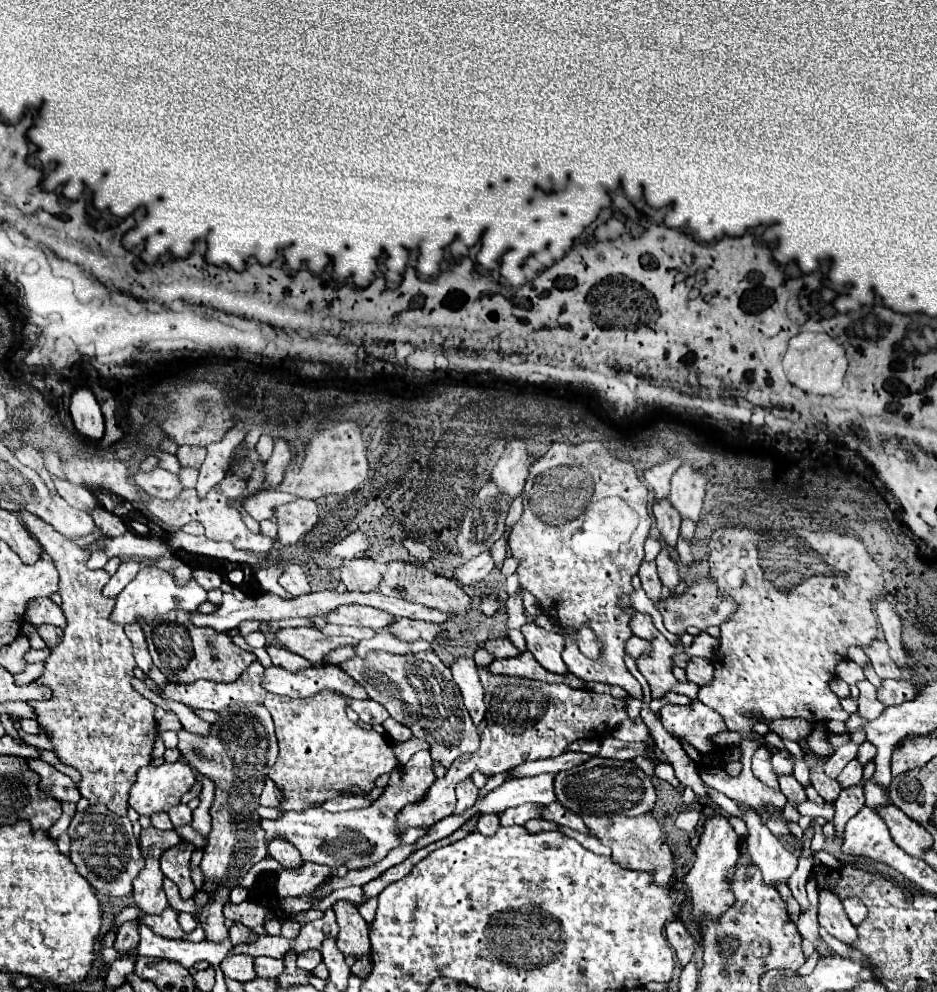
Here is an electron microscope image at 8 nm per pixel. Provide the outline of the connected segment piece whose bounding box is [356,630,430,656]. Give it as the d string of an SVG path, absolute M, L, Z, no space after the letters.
M380 630L374 638L362 640L356 646L356 654L366 656L366 652L372 652L372 650L384 650L390 654L416 654L416 652L424 652L428 648L430 648L428 642L422 642L422 640L420 642L400 642L388 630Z

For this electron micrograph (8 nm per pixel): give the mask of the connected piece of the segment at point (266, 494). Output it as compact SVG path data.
M264 490L258 494L252 494L244 500L244 508L256 518L256 520L266 520L274 516L274 508L294 500L292 494L278 492L278 490Z

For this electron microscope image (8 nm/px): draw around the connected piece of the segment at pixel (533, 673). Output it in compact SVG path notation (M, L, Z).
M524 652L520 656L514 658L504 658L504 660L494 660L492 664L486 666L490 674L496 676L518 676L518 678L528 678L528 680L540 680L540 682L548 682L548 684L556 684L556 682L566 682L572 688L582 688L584 682L580 678L576 678L574 674L564 674L558 676L554 672L546 672L546 668L542 668L534 656L530 656L530 652Z

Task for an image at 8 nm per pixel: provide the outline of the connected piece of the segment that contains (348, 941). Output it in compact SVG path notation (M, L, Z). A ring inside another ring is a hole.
M340 900L334 906L336 920L340 926L336 946L344 956L366 956L370 952L370 940L368 940L368 924L366 920L358 914L356 906L352 902Z

